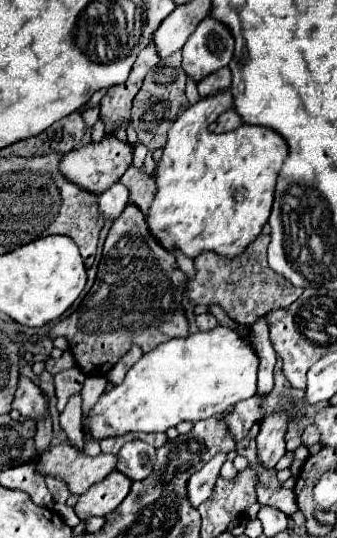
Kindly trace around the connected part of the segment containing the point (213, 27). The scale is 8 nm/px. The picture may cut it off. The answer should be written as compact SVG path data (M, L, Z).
M213 16L203 18L183 46L183 70L197 82L227 66L233 58L235 40L231 30Z

